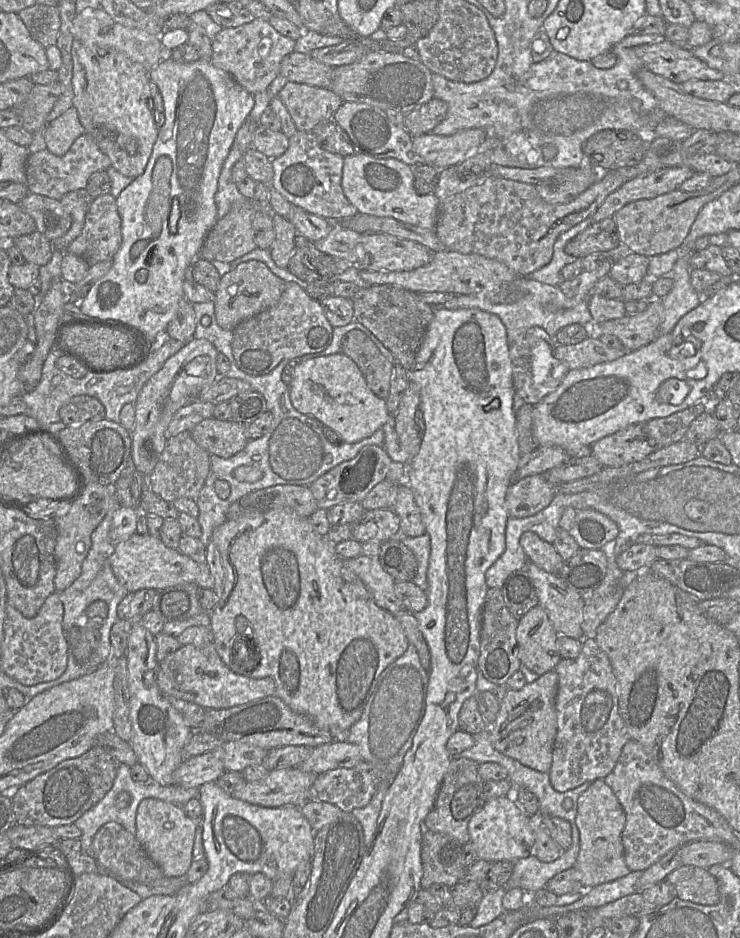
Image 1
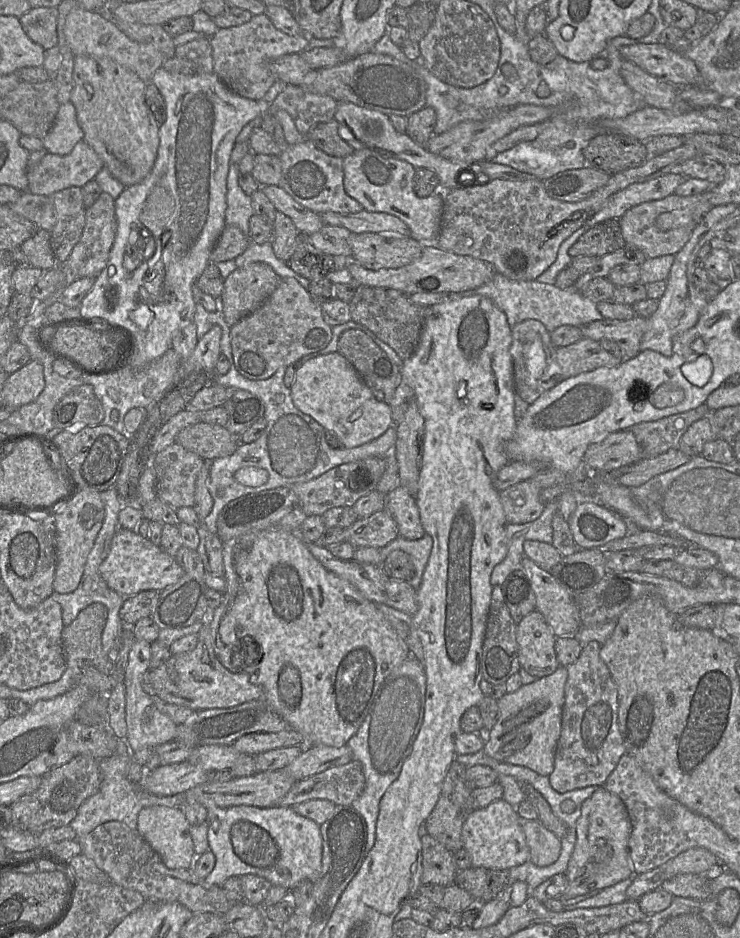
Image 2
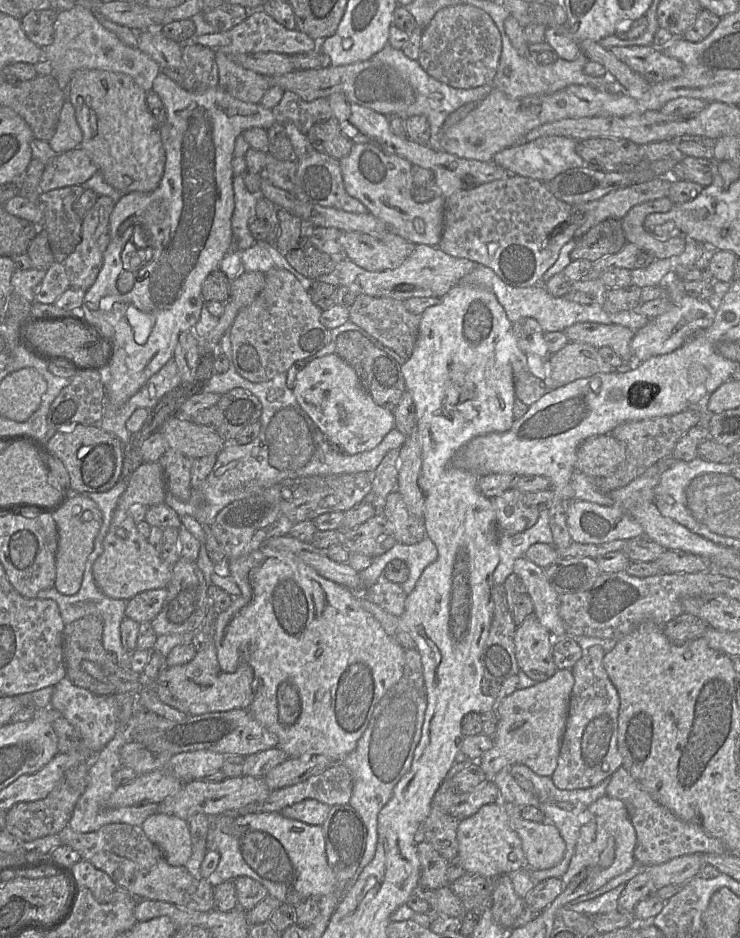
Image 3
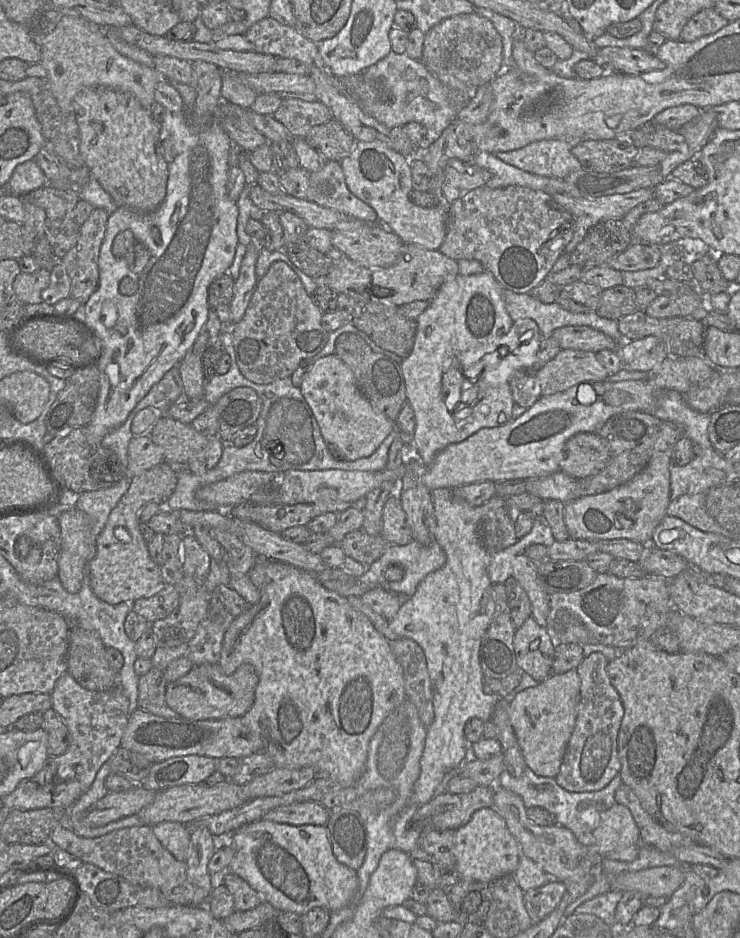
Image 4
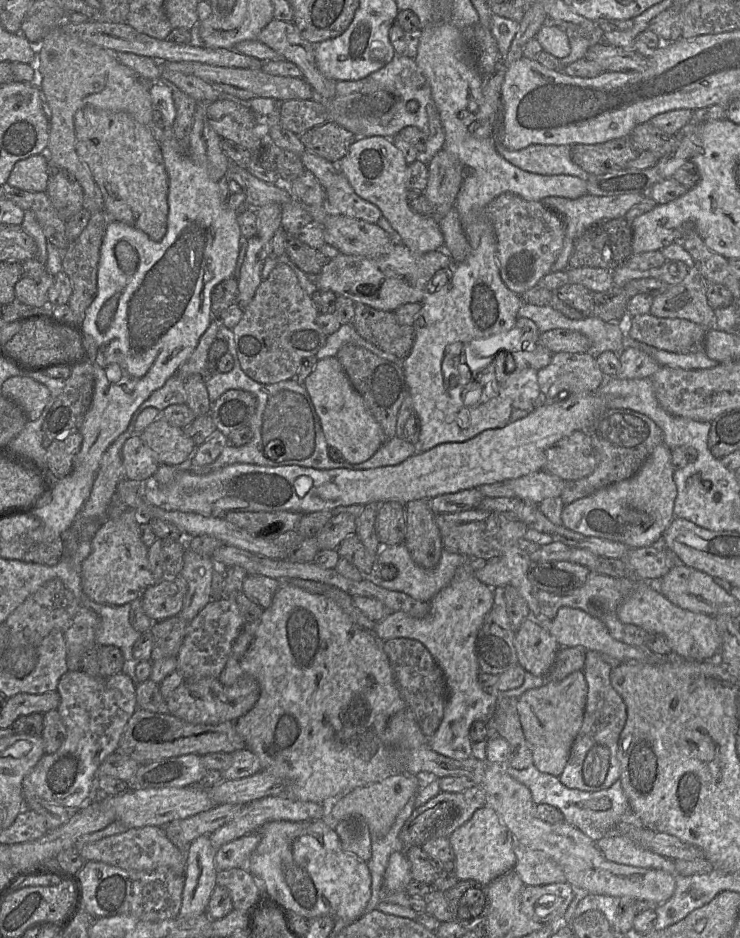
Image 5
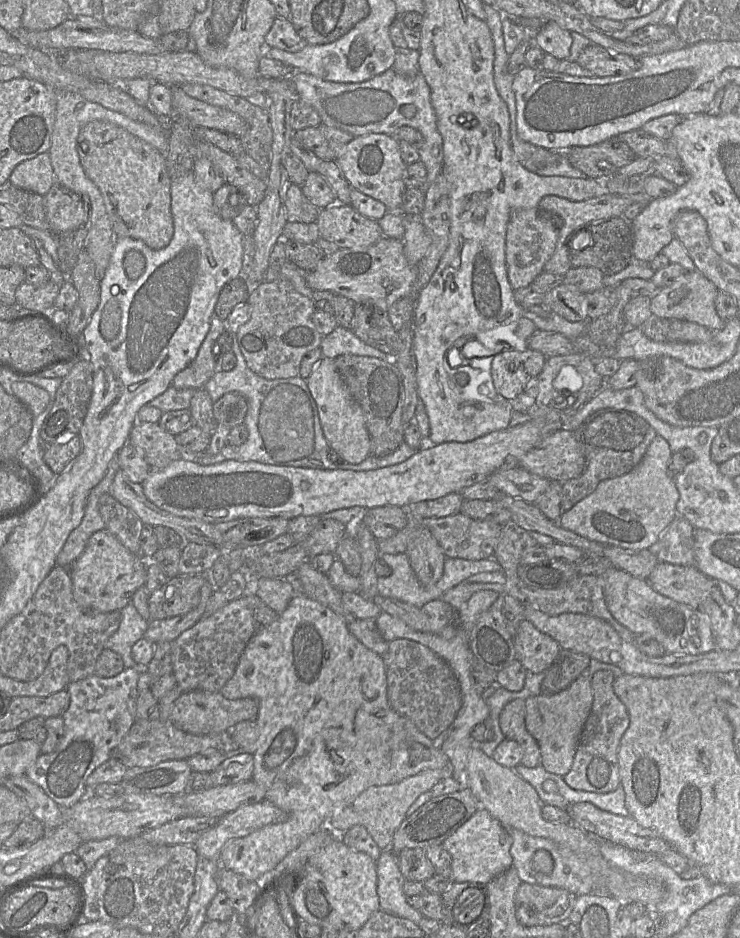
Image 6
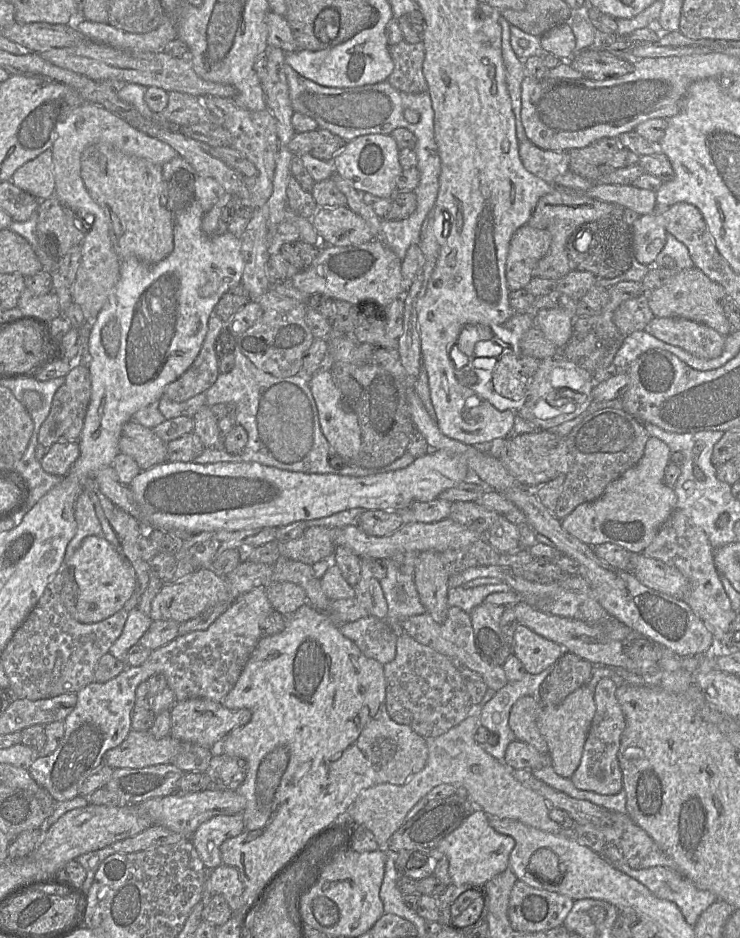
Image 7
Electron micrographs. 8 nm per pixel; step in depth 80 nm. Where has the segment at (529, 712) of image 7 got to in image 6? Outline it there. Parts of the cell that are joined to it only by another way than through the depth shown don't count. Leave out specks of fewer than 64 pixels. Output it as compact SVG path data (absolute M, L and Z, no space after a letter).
M514 699L503 708L499 725L505 738L516 741L522 747L521 765L536 767L541 765L541 752L538 742L526 728L525 717L525 700Z

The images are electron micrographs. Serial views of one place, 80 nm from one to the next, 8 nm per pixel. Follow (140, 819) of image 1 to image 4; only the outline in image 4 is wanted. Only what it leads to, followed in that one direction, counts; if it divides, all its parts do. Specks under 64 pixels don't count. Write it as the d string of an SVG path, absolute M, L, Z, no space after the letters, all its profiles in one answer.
M161 822L152 831L162 846L178 861L186 862L190 853L190 829L178 822Z

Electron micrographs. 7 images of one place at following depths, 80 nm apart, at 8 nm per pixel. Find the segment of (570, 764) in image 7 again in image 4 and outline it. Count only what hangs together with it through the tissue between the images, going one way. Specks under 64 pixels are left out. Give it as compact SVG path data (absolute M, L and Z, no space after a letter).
M576 669L551 674L536 687L510 699L509 716L526 765L538 776L556 778L575 727L580 701L580 677Z

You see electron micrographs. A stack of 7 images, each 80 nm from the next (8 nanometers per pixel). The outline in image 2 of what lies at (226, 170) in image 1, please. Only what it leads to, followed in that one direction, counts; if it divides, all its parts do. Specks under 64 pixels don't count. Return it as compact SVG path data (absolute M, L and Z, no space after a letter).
M230 163L227 175L225 222L226 225L236 226L249 237L249 220L254 212L251 197L246 195L239 186L239 175L238 165Z

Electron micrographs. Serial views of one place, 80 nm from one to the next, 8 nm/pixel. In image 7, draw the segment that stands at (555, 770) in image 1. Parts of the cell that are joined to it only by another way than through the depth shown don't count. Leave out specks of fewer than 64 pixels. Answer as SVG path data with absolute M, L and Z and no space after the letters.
M602 678L596 685L594 693L596 712L585 741L581 762L570 778L575 787L580 790L614 795L623 789L623 774L619 765L618 752L626 722L616 697L616 689L617 686L610 678Z

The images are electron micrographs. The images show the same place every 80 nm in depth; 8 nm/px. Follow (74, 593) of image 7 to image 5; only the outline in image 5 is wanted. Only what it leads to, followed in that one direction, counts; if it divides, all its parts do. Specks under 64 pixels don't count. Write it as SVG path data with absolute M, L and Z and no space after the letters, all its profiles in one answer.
M132 508L119 517L107 517L91 540L91 552L81 563L81 584L83 592L100 604L123 605L140 597L155 579L148 561L148 547L140 537L141 518Z

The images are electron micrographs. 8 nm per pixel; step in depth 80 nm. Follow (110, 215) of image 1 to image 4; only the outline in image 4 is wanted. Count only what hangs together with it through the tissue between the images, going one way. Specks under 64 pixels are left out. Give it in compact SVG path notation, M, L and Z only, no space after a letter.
M95 208L80 226L76 244L61 259L70 278L70 297L81 304L84 304L98 287L98 258L108 217L105 210Z

